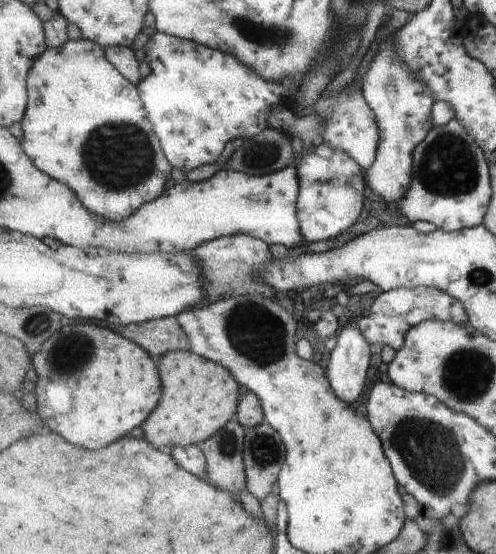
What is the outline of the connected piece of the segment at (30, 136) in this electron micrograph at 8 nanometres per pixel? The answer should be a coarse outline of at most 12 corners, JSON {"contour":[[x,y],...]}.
{"contour":[[85,37],[29,77],[25,151],[118,222],[165,193],[140,87]]}

